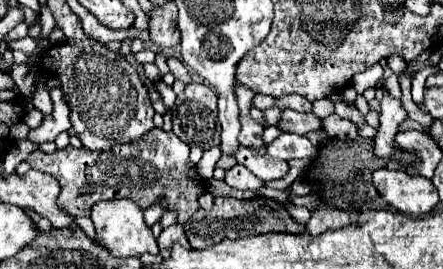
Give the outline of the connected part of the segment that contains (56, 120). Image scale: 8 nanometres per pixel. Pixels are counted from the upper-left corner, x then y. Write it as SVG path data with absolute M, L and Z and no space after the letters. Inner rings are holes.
M51 89L51 99L53 99L53 111L43 117L43 123L37 129L29 131L29 139L33 139L33 143L53 141L61 131L71 129L69 121L71 109L67 105L65 93L61 89Z

